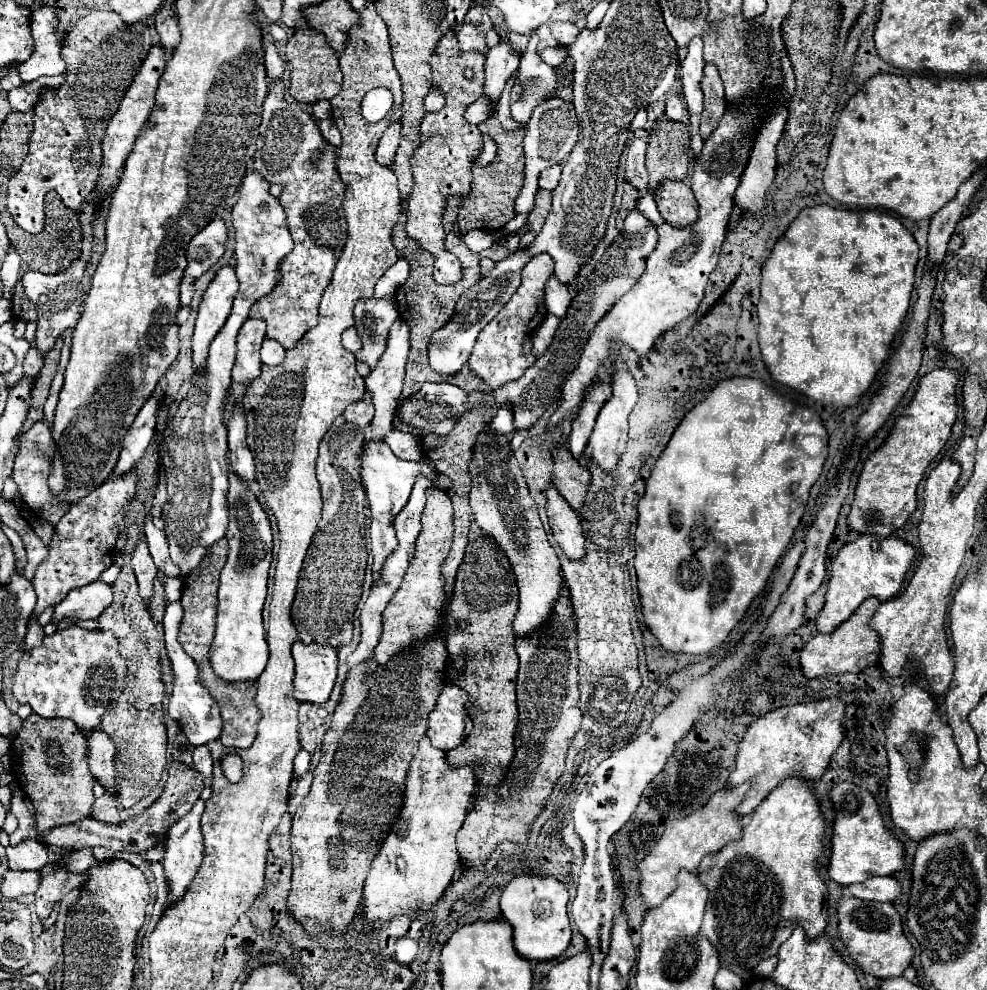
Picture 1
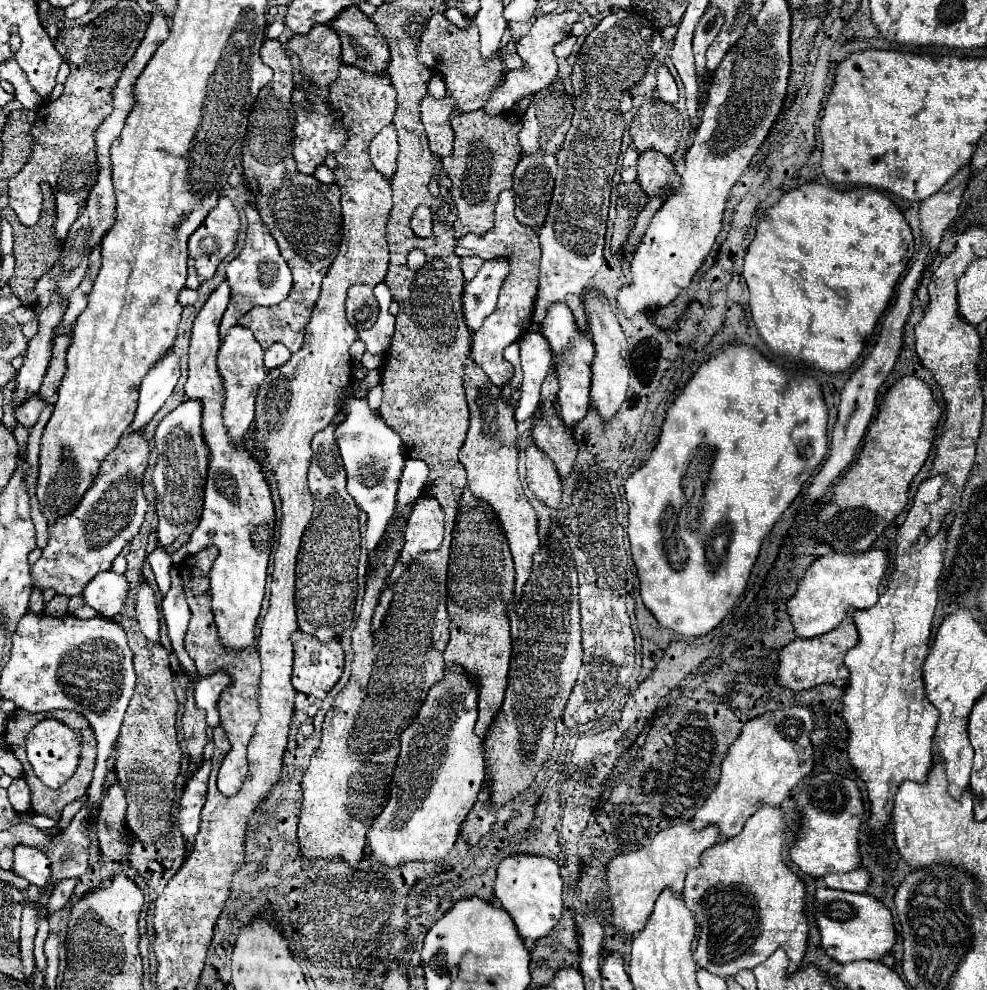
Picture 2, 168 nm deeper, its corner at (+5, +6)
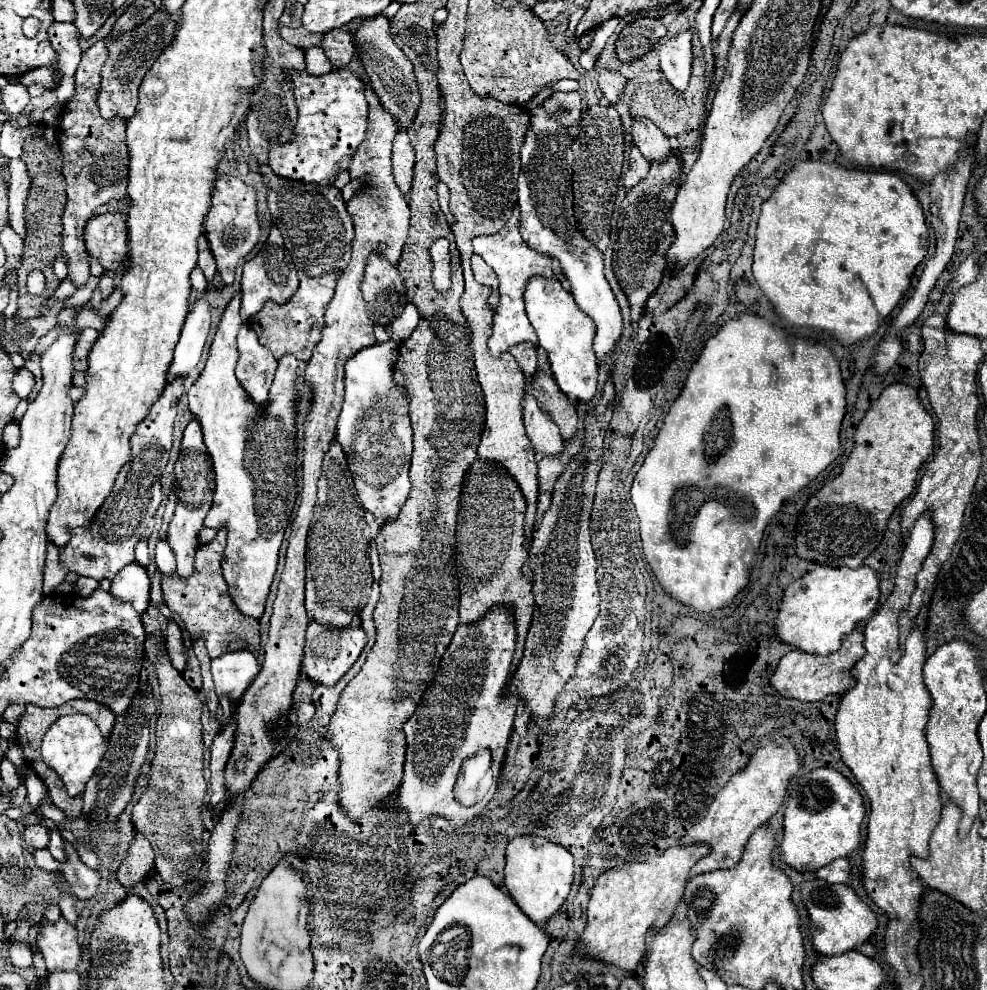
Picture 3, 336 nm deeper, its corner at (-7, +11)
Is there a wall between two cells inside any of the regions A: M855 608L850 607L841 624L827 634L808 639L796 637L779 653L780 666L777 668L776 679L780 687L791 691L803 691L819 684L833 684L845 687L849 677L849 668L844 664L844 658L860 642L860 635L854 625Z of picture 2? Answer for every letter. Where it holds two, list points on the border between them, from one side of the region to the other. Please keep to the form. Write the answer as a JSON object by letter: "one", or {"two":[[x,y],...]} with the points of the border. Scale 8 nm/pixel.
{"A":"one"}

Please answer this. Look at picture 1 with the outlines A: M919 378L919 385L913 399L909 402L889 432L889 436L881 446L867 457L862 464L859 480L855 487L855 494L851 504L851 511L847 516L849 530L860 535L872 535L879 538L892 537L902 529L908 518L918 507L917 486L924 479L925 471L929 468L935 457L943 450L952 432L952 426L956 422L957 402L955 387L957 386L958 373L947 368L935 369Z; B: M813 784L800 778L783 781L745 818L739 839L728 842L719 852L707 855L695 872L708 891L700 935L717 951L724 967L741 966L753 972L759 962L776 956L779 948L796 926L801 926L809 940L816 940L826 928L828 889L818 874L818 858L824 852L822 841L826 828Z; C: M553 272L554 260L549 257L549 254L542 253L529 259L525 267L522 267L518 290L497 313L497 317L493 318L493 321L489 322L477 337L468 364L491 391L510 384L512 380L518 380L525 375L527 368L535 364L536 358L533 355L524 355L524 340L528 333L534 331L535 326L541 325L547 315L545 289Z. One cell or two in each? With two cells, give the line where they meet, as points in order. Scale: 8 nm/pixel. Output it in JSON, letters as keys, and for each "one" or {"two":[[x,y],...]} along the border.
{"A":"one","B":"one","C":"one"}

